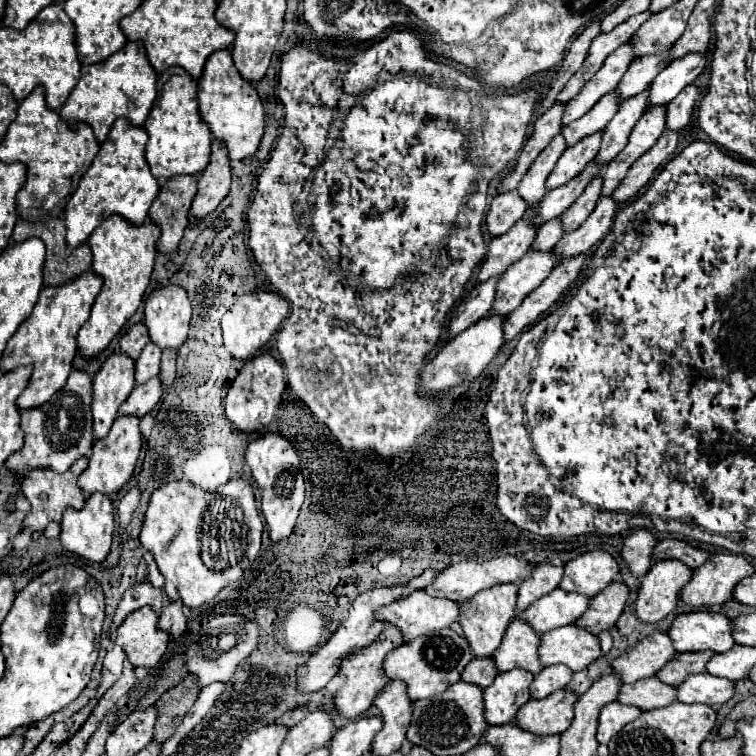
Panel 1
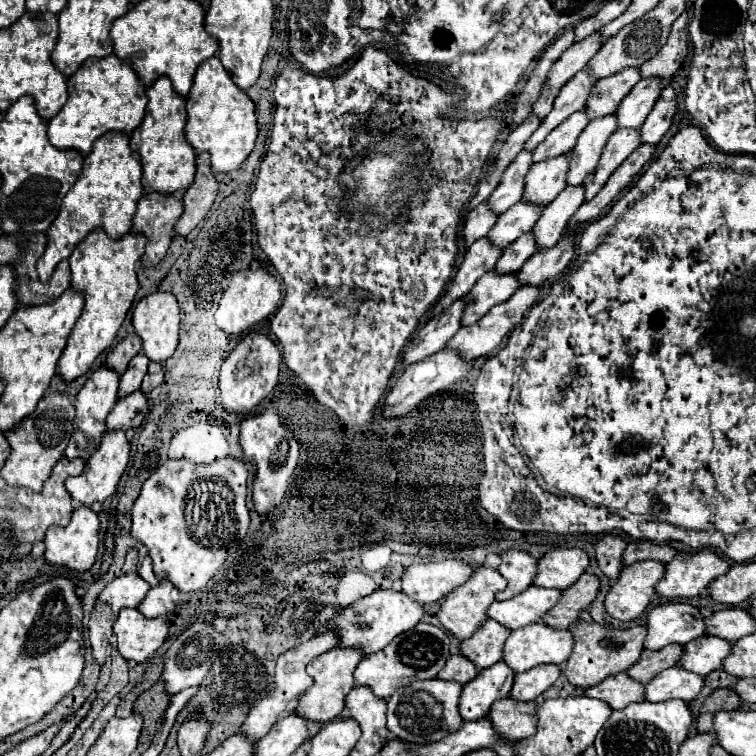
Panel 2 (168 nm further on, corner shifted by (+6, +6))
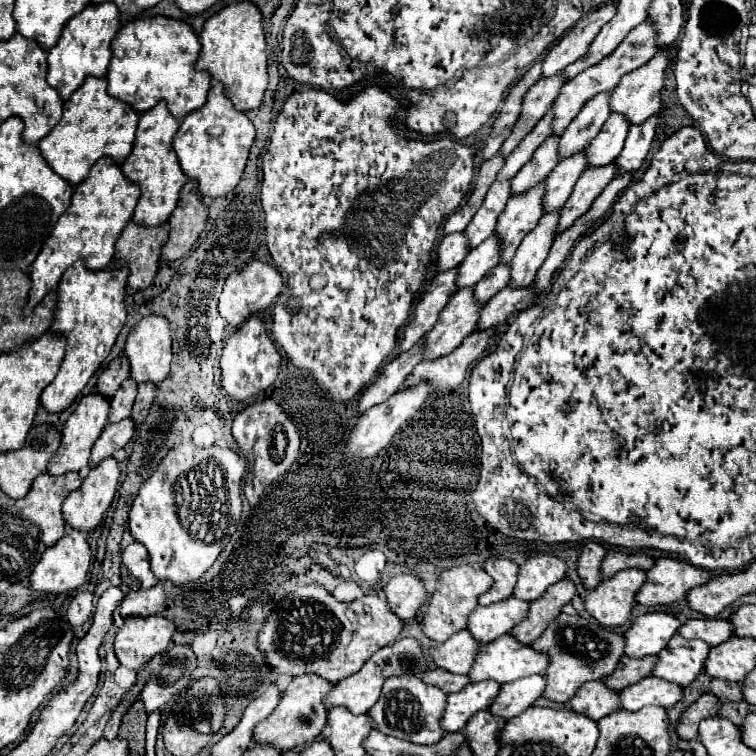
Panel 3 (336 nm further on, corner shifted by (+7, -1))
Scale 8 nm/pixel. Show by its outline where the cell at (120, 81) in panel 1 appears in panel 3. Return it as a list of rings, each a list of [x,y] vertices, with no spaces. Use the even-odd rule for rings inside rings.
[[[87,77],[85,83],[65,101],[63,119],[49,131],[41,141],[39,149],[47,163],[71,185],[81,183],[93,163],[101,157],[111,157],[119,163],[127,159],[131,153],[135,131],[137,131],[139,113],[131,109],[129,103],[115,99],[107,93],[105,77]]]

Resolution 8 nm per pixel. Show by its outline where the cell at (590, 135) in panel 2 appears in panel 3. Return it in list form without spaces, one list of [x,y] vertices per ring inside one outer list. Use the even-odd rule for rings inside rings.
[[[579,151],[579,155],[571,155],[561,159],[559,167],[555,167],[547,177],[547,193],[545,193],[545,211],[555,211],[565,205],[569,199],[579,175],[587,169],[587,155]]]

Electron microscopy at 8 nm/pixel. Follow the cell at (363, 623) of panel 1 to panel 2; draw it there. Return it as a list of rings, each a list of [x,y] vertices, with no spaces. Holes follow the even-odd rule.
[[[328,630],[328,632],[320,632],[318,636],[314,636],[314,638],[306,640],[304,644],[288,650],[286,654],[282,654],[282,656],[278,658],[278,662],[276,662],[276,678],[274,678],[274,688],[272,688],[272,692],[252,706],[252,710],[248,712],[248,718],[244,720],[240,732],[242,732],[246,738],[250,738],[250,740],[260,740],[260,738],[272,728],[272,724],[278,720],[278,716],[280,716],[282,712],[292,712],[294,706],[296,706],[296,700],[298,700],[300,692],[304,692],[304,688],[308,688],[308,684],[312,682],[312,678],[306,674],[306,664],[308,664],[312,658],[316,658],[316,656],[332,650],[332,648],[336,646],[336,642],[338,642],[336,634],[334,634],[332,630]]]

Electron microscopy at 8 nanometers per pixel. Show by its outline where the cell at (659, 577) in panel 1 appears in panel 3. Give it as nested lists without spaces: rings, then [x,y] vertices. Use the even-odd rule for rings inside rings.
[[[625,569],[611,579],[603,579],[603,583],[585,599],[587,613],[605,627],[625,625],[637,605],[635,595],[645,583],[645,577],[647,573],[641,569]]]

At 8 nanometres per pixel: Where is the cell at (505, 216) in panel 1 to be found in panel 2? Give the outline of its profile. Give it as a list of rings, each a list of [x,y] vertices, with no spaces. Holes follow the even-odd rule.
[[[478,204],[478,208],[474,208],[466,220],[464,220],[464,226],[462,226],[462,240],[464,240],[464,246],[470,246],[472,242],[484,238],[488,234],[488,228],[492,228],[496,216],[492,216],[492,212],[488,212],[488,204]]]

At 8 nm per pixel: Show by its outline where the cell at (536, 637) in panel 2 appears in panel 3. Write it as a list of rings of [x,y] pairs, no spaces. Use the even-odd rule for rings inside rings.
[[[503,635],[503,637],[495,639],[495,641],[487,643],[479,651],[479,655],[475,659],[475,665],[469,671],[469,677],[471,677],[471,681],[493,679],[493,681],[503,685],[503,683],[511,683],[515,679],[529,677],[529,675],[545,675],[549,665],[551,665],[551,657],[545,651],[535,651],[531,645],[519,643],[513,635]]]

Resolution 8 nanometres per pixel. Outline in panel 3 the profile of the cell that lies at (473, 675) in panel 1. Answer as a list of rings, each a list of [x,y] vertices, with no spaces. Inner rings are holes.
[[[433,669],[433,671],[427,671],[423,673],[423,683],[429,683],[429,685],[435,685],[439,687],[443,693],[457,693],[461,691],[469,679],[467,675],[455,675],[455,673],[449,673],[449,671],[443,671],[443,669]]]

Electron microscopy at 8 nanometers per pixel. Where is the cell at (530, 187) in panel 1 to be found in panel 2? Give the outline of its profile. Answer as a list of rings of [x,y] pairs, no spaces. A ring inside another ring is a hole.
[[[522,150],[516,160],[504,170],[498,188],[488,198],[488,208],[494,214],[506,212],[512,204],[520,202],[520,192],[524,190],[524,176],[528,172],[528,166],[532,166],[532,152]]]

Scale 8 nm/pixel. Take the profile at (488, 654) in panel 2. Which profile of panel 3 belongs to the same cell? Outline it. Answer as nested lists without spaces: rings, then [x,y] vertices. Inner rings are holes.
[[[467,629],[455,633],[445,643],[435,645],[431,657],[437,667],[443,667],[457,675],[467,675],[475,663],[475,655],[483,643],[479,643]]]

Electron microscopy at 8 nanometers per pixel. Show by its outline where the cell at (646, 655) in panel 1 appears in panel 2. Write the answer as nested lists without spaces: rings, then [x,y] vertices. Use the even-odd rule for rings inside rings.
[[[576,620],[568,630],[574,636],[574,648],[570,658],[562,664],[562,672],[568,678],[568,682],[578,688],[590,688],[594,684],[600,684],[600,680],[612,674],[626,672],[644,650],[644,636],[646,636],[644,626],[634,626],[628,630],[606,630],[606,626],[602,624]]]

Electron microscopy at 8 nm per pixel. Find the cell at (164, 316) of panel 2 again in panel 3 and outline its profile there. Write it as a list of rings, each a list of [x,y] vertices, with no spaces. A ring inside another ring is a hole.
[[[161,315],[143,317],[129,333],[125,355],[131,363],[131,379],[137,383],[161,383],[171,363],[171,325]]]

